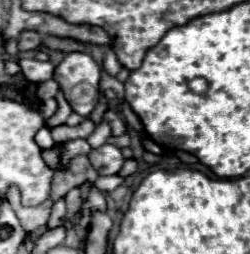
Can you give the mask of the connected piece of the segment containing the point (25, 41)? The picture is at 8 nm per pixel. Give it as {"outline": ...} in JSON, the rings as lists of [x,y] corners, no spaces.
{"outline":[[[23,31],[23,35],[19,37],[19,51],[39,49],[39,45],[41,45],[41,35],[37,31]]]}

